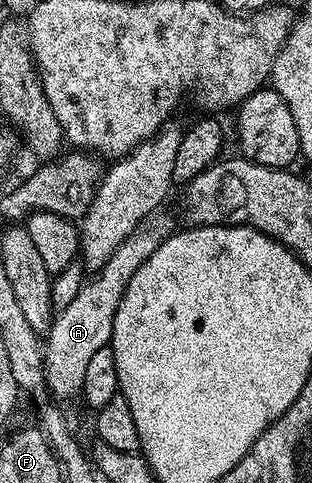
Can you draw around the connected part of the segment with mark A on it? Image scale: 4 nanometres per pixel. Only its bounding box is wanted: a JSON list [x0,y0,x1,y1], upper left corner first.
[44,215,171,401]

